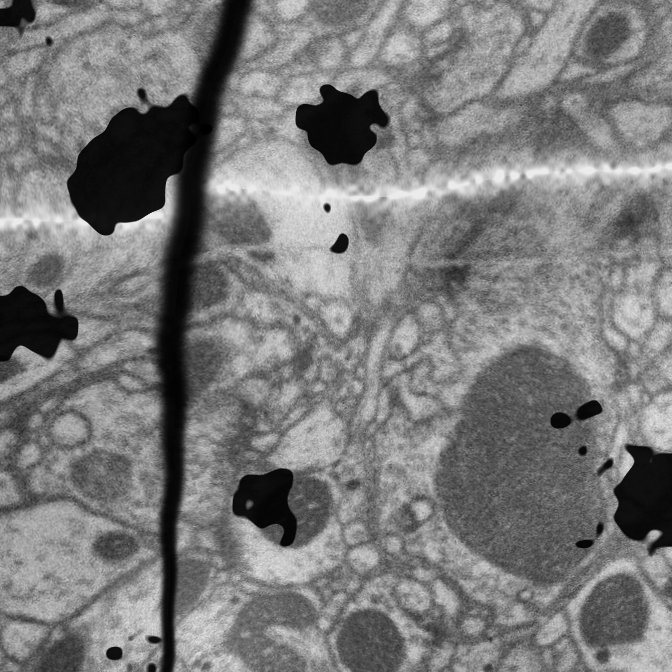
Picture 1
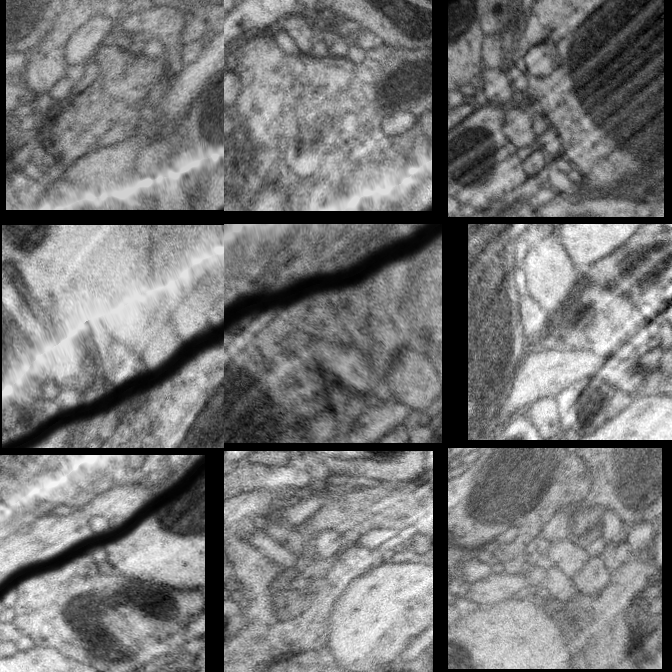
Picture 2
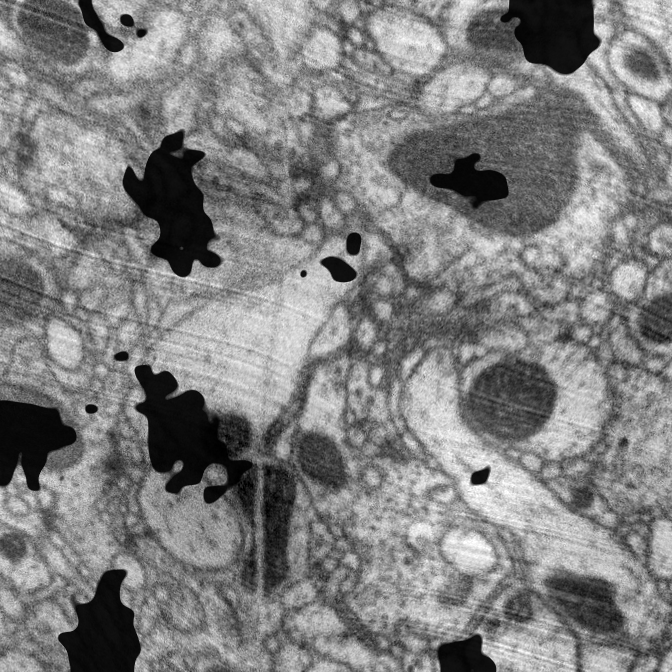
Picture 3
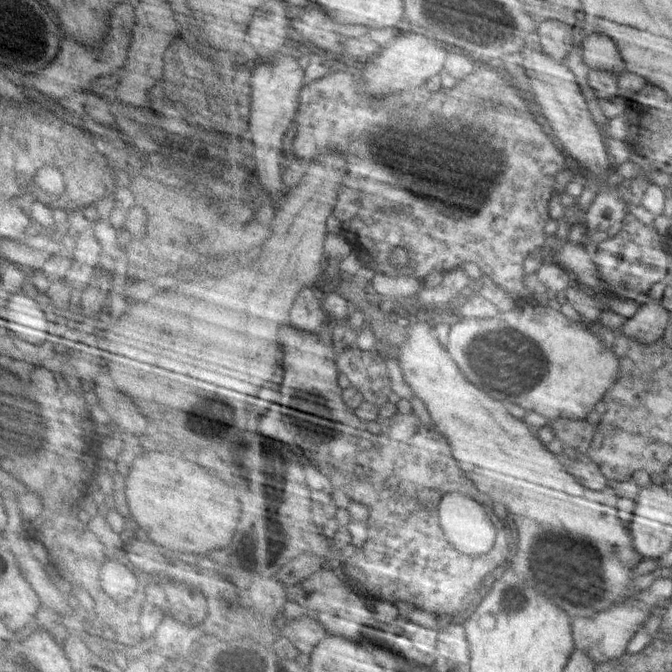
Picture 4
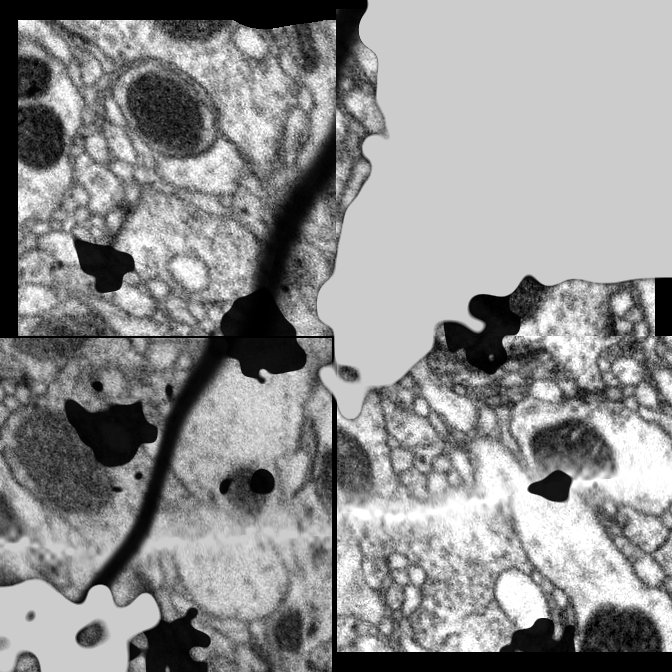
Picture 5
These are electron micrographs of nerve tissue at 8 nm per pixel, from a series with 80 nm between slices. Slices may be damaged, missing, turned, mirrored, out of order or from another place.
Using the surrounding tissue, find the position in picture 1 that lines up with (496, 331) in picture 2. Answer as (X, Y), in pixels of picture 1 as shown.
(578, 516)

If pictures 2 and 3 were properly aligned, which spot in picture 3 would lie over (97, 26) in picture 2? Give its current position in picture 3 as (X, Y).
(5, 192)

